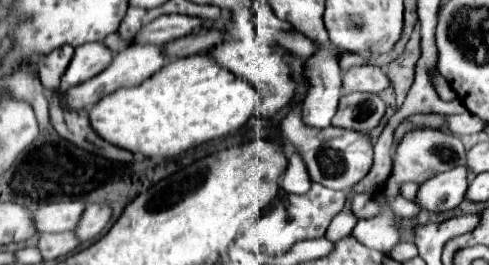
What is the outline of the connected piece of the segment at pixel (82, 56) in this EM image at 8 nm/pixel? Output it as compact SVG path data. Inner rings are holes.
M84 43L76 47L76 53L62 75L62 87L80 85L98 73L102 73L112 63L112 51L104 43Z

